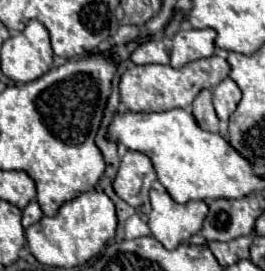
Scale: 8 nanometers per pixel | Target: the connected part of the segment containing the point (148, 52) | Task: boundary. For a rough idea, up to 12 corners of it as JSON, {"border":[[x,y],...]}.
{"border":[[161,39],[147,41],[131,53],[137,65],[169,63]]}

